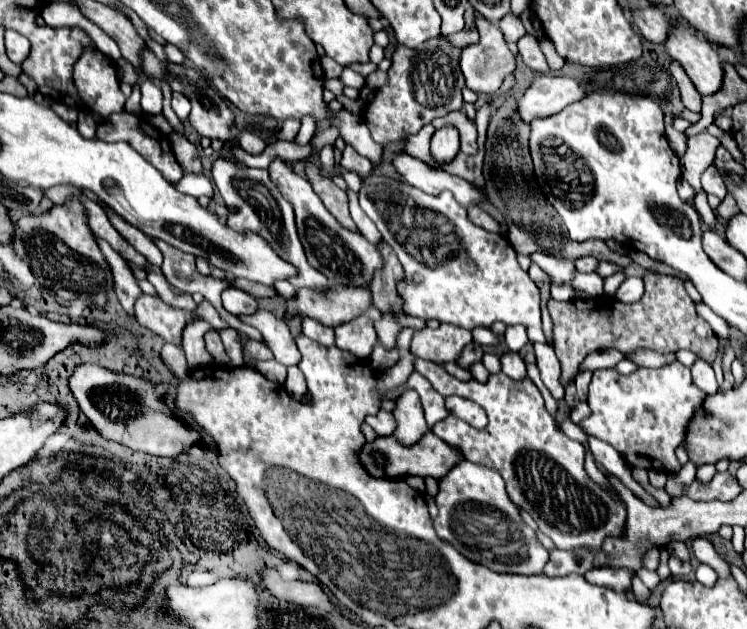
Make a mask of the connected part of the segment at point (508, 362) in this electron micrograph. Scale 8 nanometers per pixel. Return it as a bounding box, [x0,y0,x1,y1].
[501,352,527,380]

